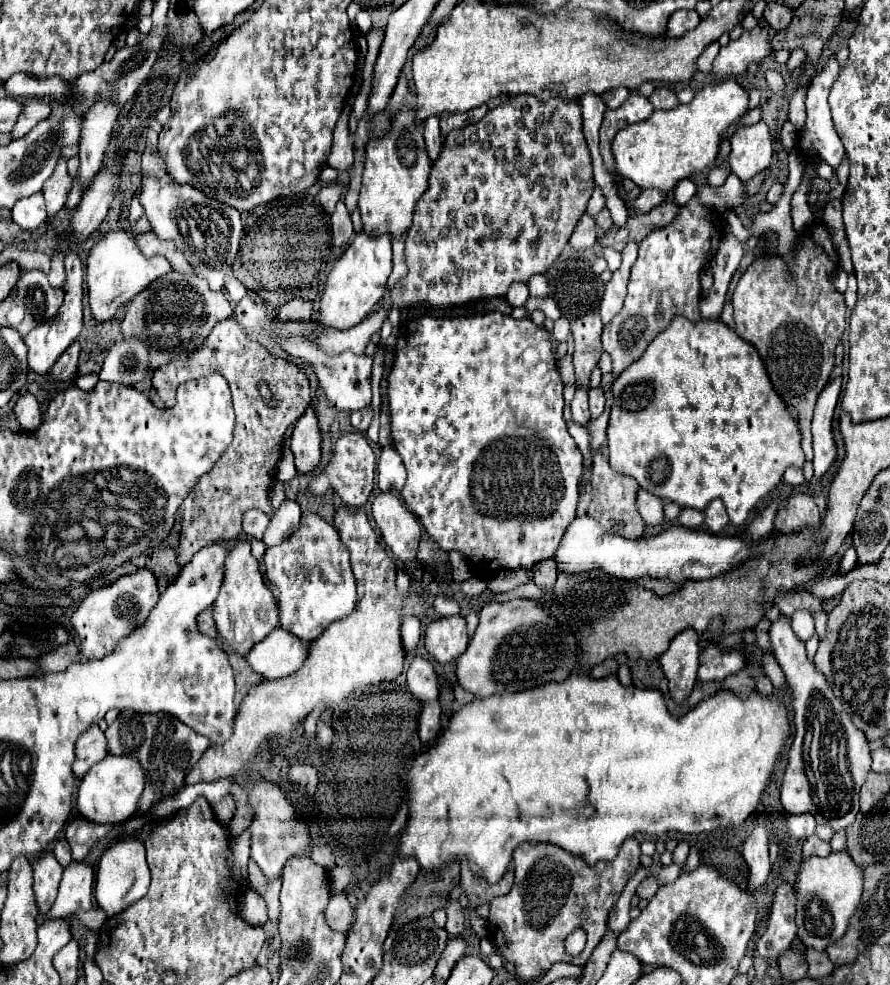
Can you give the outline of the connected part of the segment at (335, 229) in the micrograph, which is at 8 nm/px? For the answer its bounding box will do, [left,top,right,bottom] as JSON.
[331,200,355,248]

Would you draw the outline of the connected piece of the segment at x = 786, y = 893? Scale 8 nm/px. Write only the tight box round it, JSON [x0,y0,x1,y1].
[757,884,797,962]

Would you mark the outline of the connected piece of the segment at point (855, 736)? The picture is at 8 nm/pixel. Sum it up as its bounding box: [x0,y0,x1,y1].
[769,616,871,832]

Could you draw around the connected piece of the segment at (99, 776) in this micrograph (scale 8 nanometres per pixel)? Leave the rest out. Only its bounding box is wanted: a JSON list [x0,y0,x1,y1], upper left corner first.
[77,754,145,826]

